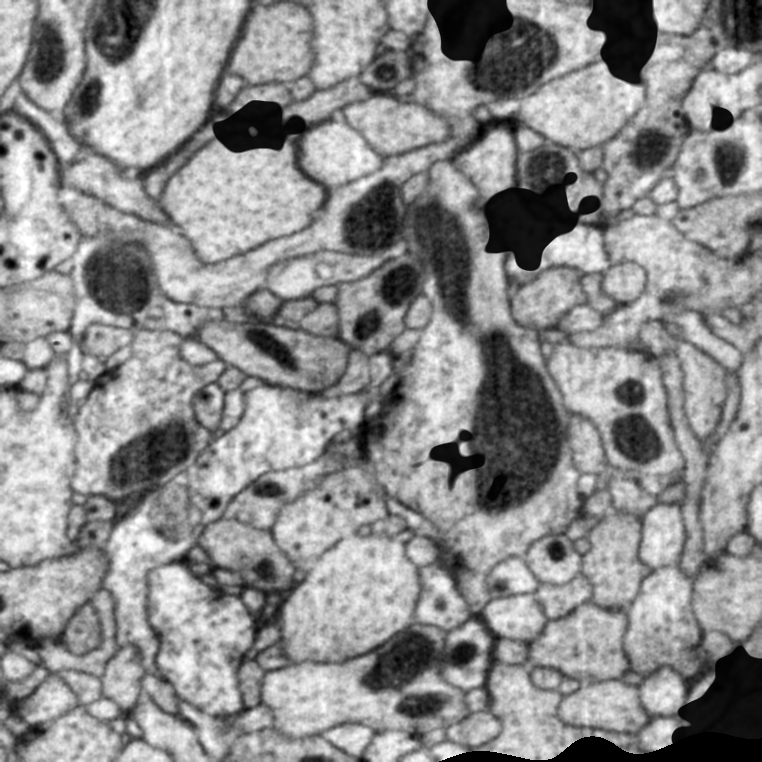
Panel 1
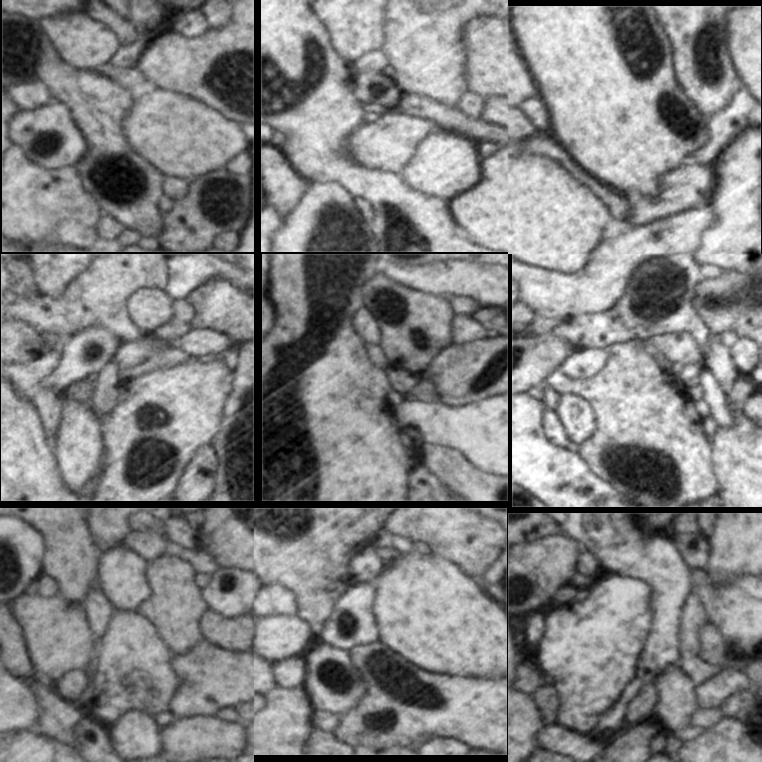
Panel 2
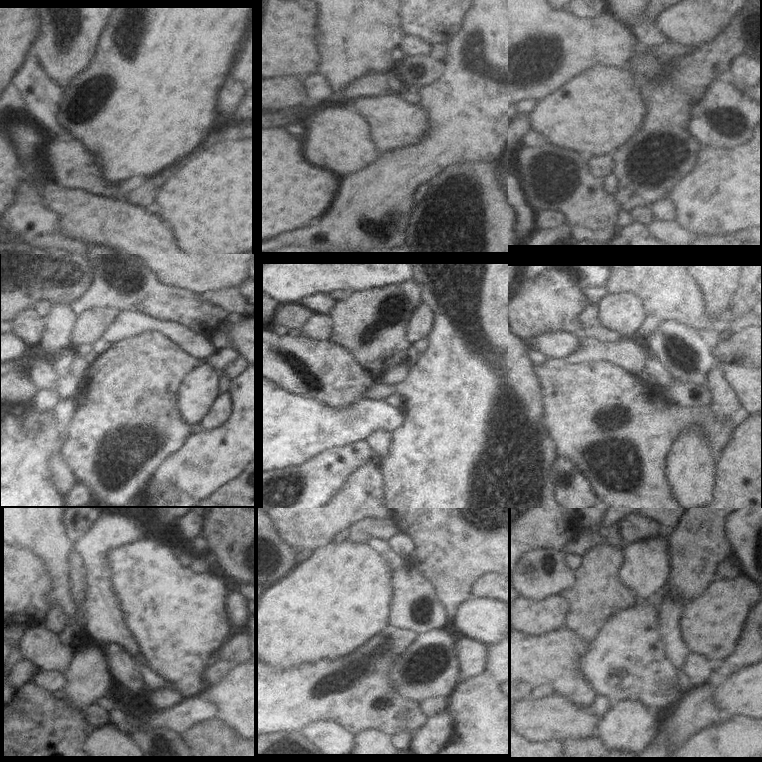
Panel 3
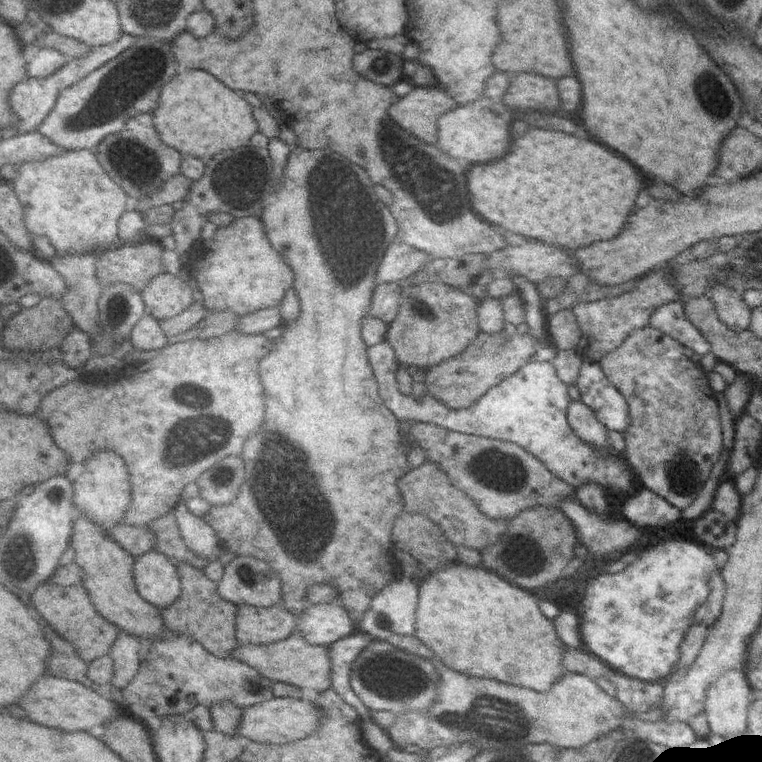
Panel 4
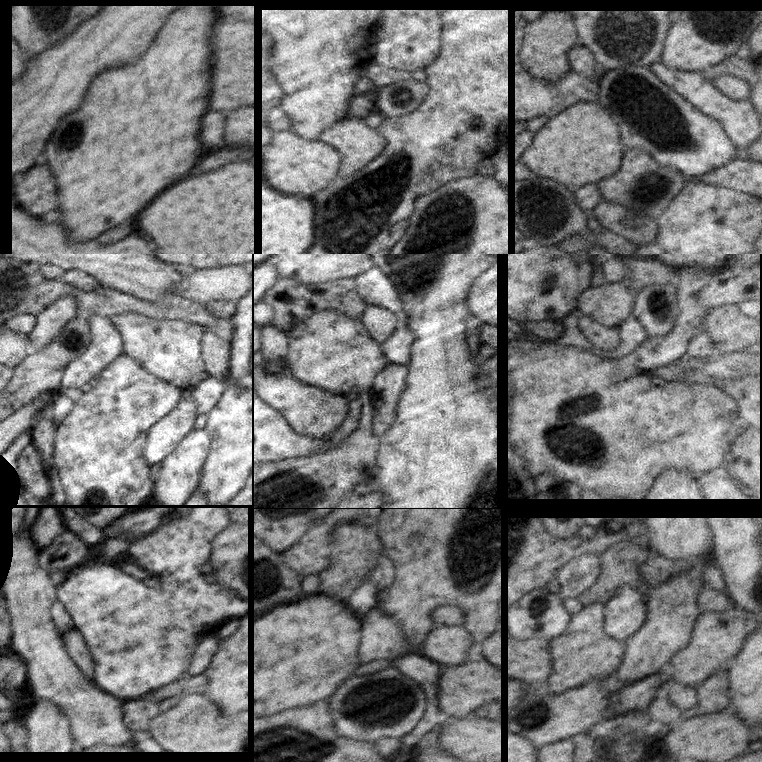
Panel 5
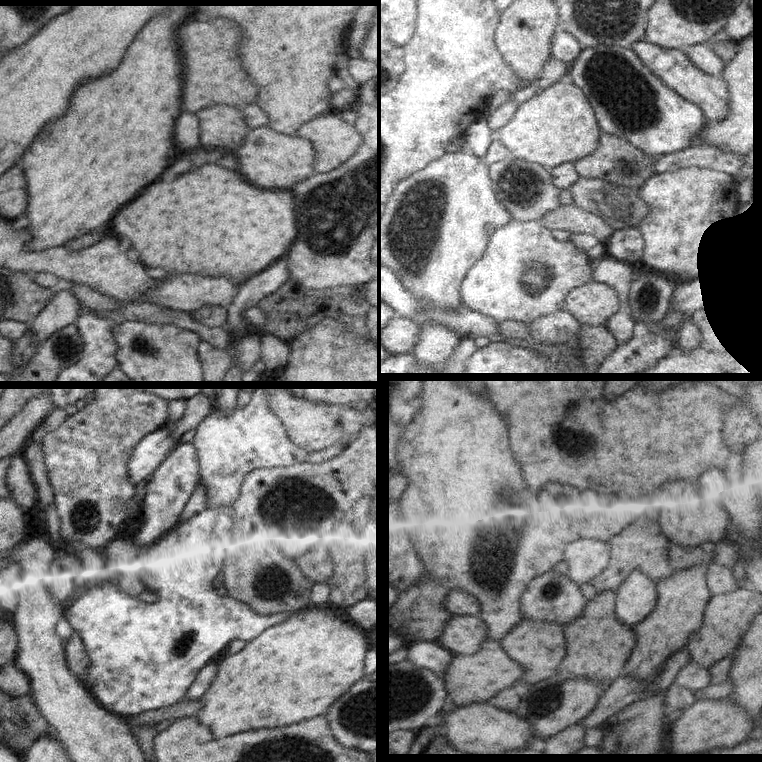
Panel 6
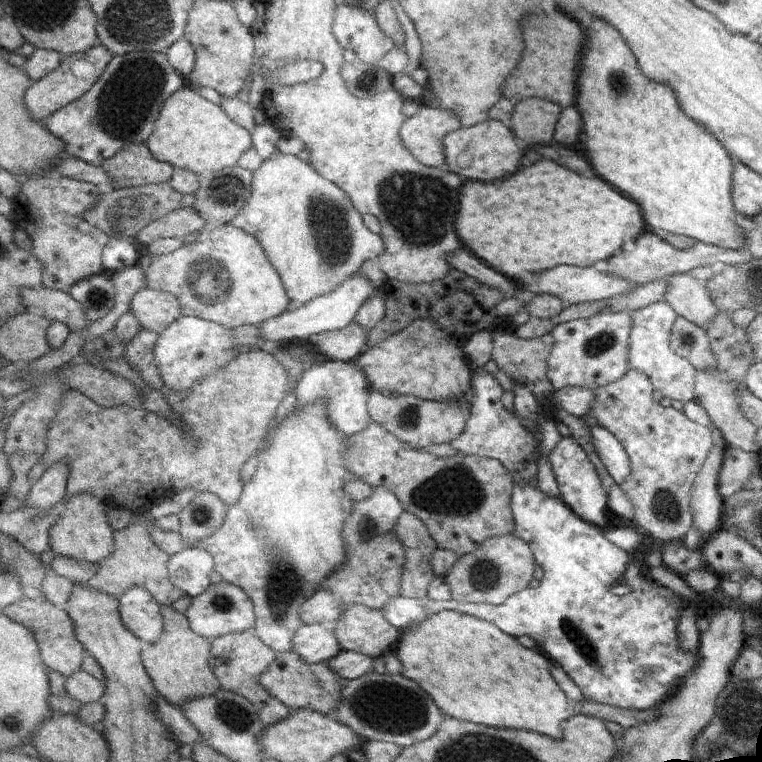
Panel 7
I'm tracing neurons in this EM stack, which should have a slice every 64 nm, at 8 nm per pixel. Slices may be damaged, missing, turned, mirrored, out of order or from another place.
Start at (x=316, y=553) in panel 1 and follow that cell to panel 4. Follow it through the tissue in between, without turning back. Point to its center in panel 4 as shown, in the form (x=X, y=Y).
(x=424, y=490)

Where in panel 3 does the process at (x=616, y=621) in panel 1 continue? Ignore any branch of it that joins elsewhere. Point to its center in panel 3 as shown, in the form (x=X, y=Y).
(x=554, y=659)

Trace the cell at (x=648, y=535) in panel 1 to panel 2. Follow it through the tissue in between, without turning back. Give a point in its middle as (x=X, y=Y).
(x=122, y=573)

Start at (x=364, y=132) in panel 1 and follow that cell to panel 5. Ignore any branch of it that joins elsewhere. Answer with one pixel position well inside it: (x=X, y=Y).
(x=359, y=145)

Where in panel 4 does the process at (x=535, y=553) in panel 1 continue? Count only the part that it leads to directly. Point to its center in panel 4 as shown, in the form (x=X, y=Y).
(x=245, y=583)

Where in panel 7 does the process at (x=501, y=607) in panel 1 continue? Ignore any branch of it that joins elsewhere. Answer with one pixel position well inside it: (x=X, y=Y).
(x=316, y=644)

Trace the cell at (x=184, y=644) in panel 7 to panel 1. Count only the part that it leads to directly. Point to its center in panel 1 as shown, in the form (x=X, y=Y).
(x=612, y=564)

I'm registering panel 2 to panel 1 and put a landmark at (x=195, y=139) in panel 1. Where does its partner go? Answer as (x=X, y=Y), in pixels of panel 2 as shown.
(x=565, y=156)

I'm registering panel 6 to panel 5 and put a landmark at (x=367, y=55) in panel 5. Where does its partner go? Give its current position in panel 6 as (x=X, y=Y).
(x=351, y=51)

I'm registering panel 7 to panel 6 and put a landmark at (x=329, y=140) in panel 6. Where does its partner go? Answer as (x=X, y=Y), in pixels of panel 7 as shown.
(x=423, y=134)

